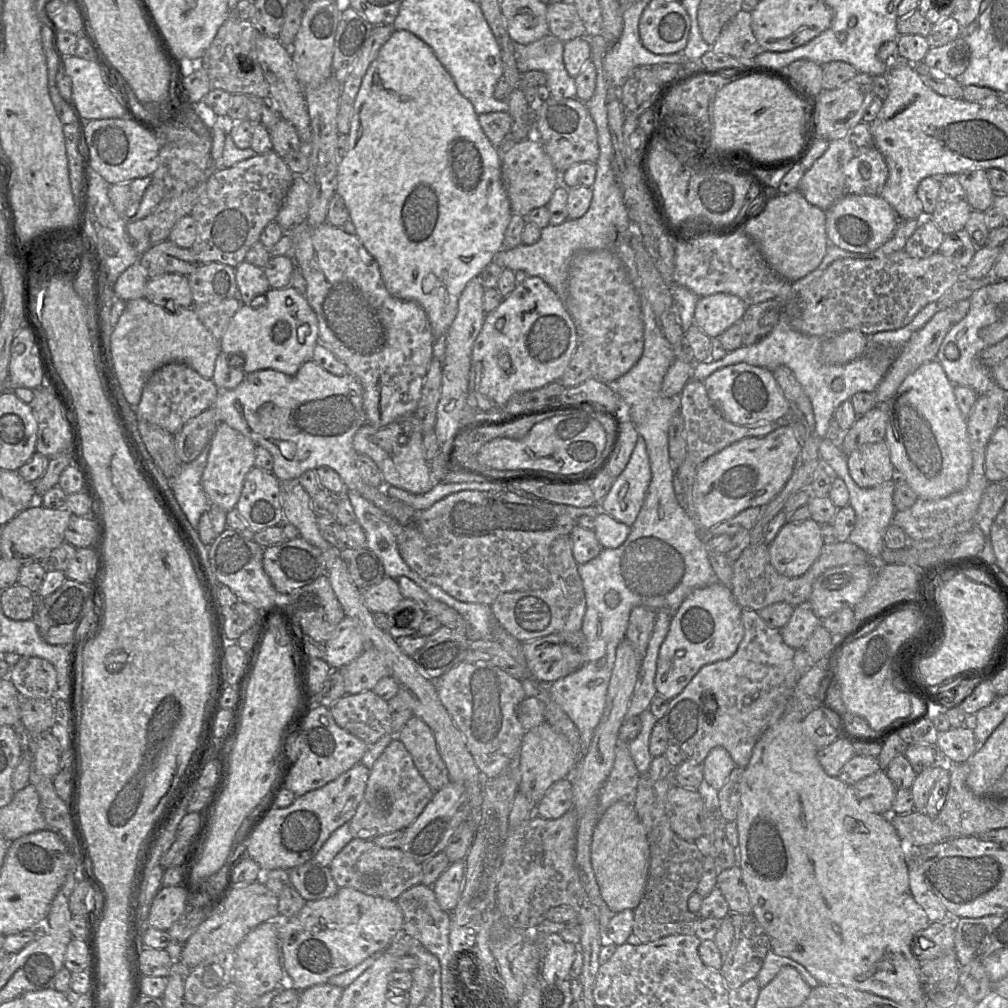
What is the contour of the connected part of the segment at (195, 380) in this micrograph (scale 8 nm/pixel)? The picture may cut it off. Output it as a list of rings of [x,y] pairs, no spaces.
[[[178,362],[165,364],[151,374],[143,388],[141,400],[135,408],[138,415],[138,423],[139,418],[144,419],[174,435],[189,419],[212,407],[218,393],[219,389],[212,379],[202,377],[188,365]]]

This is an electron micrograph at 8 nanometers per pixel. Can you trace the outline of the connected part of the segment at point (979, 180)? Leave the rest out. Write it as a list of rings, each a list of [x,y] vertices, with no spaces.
[[[987,170],[961,173],[957,178],[973,210],[985,212],[992,207],[996,193],[990,186]]]

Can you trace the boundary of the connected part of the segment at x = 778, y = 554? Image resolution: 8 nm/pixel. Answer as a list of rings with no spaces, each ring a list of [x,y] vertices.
[[[808,518],[802,522],[787,522],[768,545],[770,562],[775,570],[789,578],[802,576],[819,557],[824,545],[821,525]]]

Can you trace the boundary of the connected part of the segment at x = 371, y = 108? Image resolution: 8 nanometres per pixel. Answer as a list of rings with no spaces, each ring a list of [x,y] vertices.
[[[395,30],[391,34],[362,79],[353,105],[347,151],[338,165],[335,192],[342,197],[348,209],[349,220],[353,222],[356,236],[376,260],[388,292],[396,298],[418,303],[427,315],[434,339],[443,339],[457,315],[458,300],[466,285],[479,276],[494,255],[502,249],[504,233],[510,223],[512,211],[502,182],[499,150],[484,134],[472,104],[460,94],[433,50],[409,31]]]

